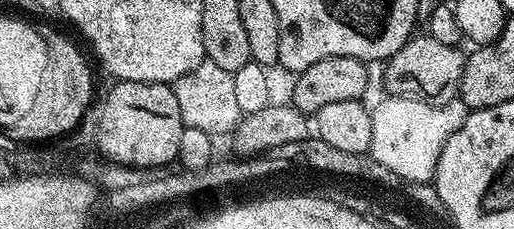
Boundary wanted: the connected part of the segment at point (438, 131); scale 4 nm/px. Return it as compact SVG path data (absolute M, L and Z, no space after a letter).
M385 96L385 101L371 106L372 140L371 154L382 167L390 167L406 183L409 181L431 182L436 176L436 164L440 158L440 148L462 127L466 116L459 100L445 101L443 105L434 105L423 101L421 97Z

